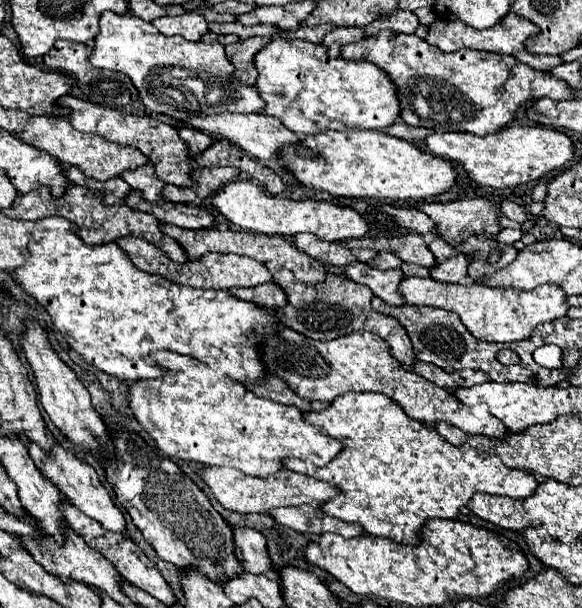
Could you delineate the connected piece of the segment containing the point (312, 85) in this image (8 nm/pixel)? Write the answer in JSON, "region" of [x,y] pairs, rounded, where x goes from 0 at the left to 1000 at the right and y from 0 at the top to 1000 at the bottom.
{"region":[[[471,64],[440,90],[447,160],[457,166],[450,186],[478,192],[509,222],[550,215],[639,212],[656,215],[687,196],[687,163],[677,133],[632,100],[595,100],[567,94],[564,81],[519,64]]]}

